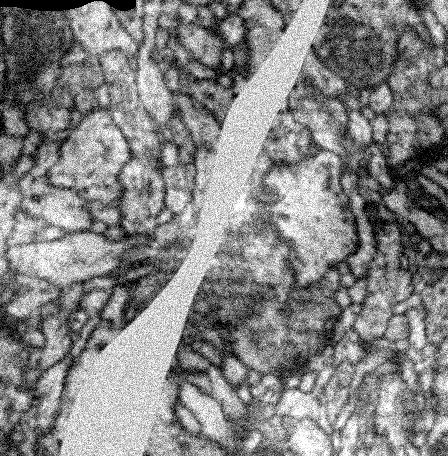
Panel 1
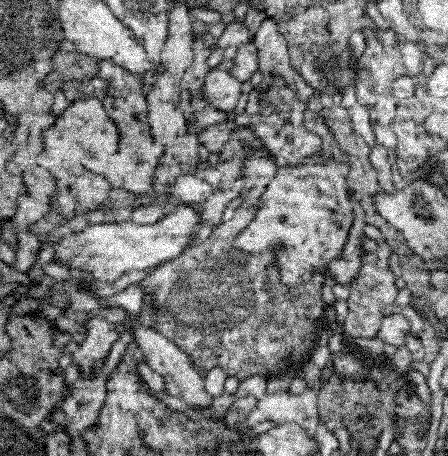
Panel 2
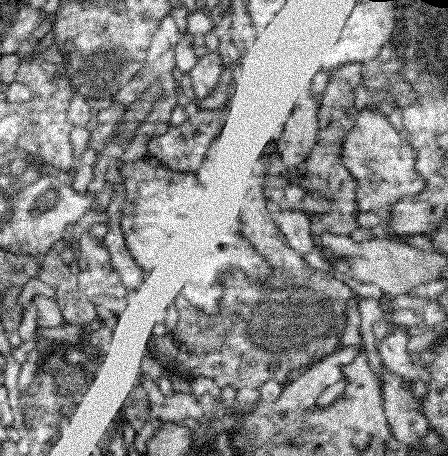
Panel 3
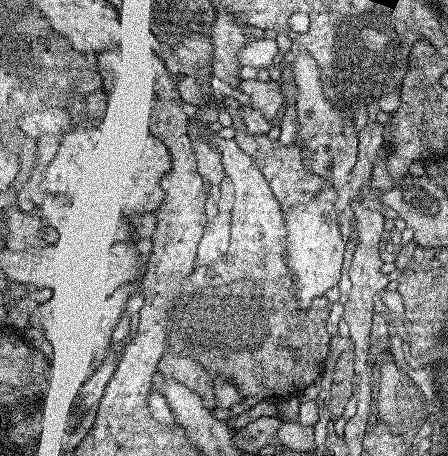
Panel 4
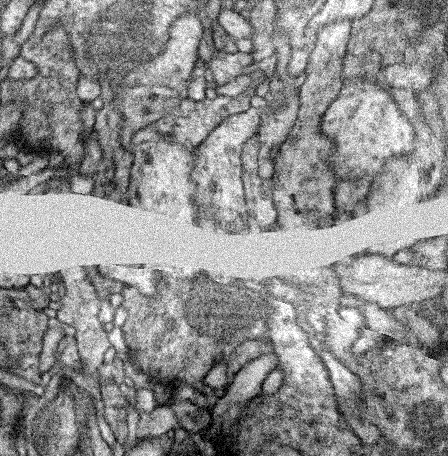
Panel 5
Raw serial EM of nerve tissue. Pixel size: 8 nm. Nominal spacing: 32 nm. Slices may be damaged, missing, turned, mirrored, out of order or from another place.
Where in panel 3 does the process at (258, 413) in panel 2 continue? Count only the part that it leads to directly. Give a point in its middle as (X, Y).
(179, 407)

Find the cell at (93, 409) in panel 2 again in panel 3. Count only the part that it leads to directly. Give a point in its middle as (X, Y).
(404, 419)

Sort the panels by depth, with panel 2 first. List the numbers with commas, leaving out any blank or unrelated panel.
2, 3, 1, 5, 4

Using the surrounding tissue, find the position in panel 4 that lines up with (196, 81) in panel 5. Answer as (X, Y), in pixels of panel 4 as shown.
(291, 122)

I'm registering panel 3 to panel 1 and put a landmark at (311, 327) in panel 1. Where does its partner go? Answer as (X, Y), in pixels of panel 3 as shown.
(198, 350)

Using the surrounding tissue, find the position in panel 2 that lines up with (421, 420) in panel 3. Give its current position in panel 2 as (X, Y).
(70, 401)

